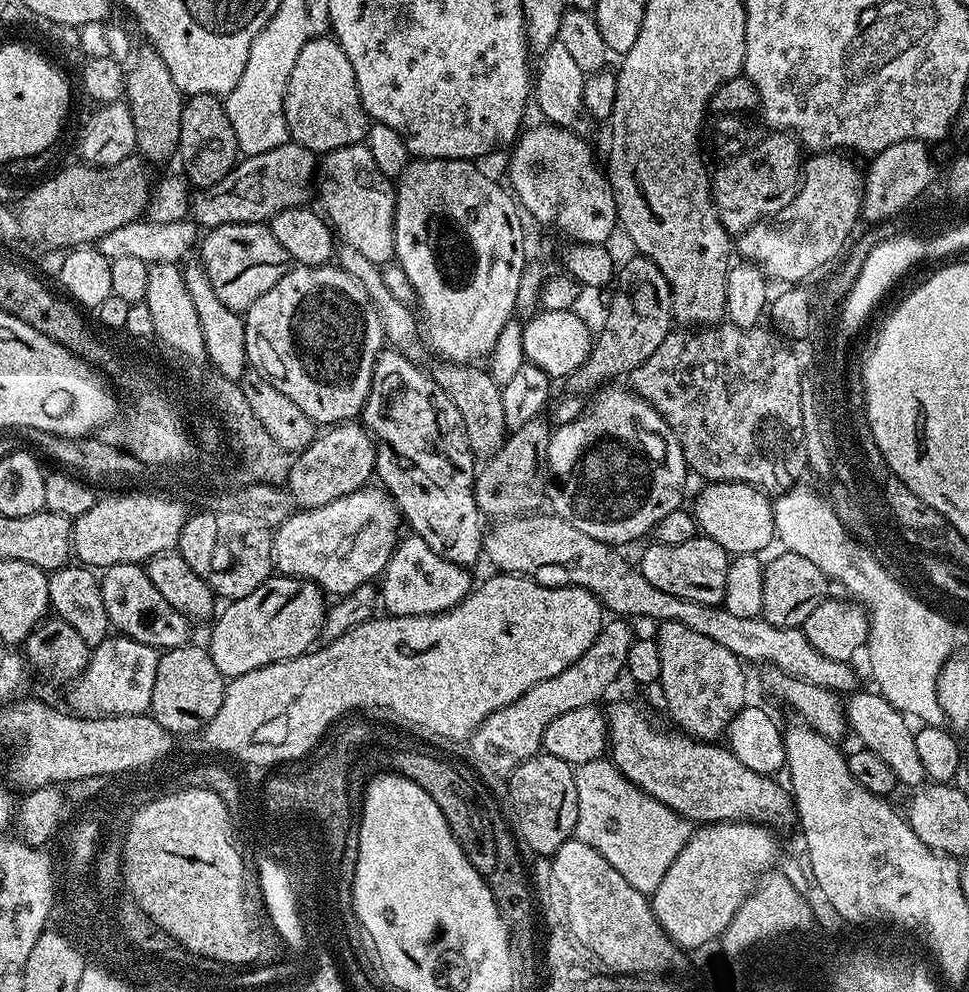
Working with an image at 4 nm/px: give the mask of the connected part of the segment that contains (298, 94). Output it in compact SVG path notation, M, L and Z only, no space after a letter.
M331 35L316 36L298 54L286 86L284 113L289 137L315 154L333 152L365 139L370 121L354 82L354 66Z

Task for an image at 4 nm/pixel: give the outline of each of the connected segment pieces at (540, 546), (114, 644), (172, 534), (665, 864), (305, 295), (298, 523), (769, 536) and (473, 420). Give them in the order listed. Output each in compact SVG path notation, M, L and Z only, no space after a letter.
M521 514L500 518L493 523L496 525L492 529L489 527L485 531L482 552L486 560L488 556L489 562L496 567L493 569L513 576L529 576L547 588L585 588L596 596L609 613L620 618L649 616L655 622L676 620L690 630L698 630L698 634L706 634L706 638L714 638L718 646L726 646L726 650L740 657L741 661L757 660L763 666L777 668L788 676L814 682L816 686L829 688L837 694L851 693L857 687L856 672L851 668L853 665L846 660L818 654L818 650L810 646L810 638L806 638L803 627L783 628L763 618L738 618L723 606L699 604L666 594L666 590L650 586L639 567L633 561L631 564L624 560L620 553L623 551L590 538L590 534L582 534L578 526L566 522L561 516L540 515Z
M123 634L109 635L107 640L91 649L88 666L72 686L67 707L75 715L89 718L145 715L152 706L159 661L160 652L154 646Z
M121 491L121 496L101 495L86 514L72 520L72 551L81 565L93 570L115 564L143 565L177 547L184 523L190 517L189 509L168 494L130 491Z
M611 759L591 760L579 765L575 773L578 786L575 839L598 850L634 890L645 894L655 892L662 878L666 878L666 870L670 870L674 858L678 858L686 846L694 831L693 825L630 783Z
M339 266L289 267L285 276L278 278L278 282L274 282L274 286L266 290L266 294L262 294L249 306L248 311L243 313L243 318L246 326L246 354L249 365L281 391L286 398L290 398L290 402L294 402L294 406L298 406L302 414L306 414L318 426L335 426L341 422L355 421L363 413L364 403L370 394L376 357L385 351L386 341L382 330L382 318L378 318L378 310L374 310L374 302L370 302L370 296L366 294L360 281L351 276L349 272L345 272Z
M365 486L363 488L359 488L358 491L346 494L342 498L326 502L326 506L318 506L317 508L305 508L303 510L293 511L291 516L288 517L287 521L280 523L273 533L270 553L273 567L279 572L279 575L294 576L297 580L313 580L313 582L317 584L318 587L321 588L325 593L331 594L331 592L333 592L333 597L336 598L350 594L362 584L375 581L377 577L383 573L384 567L386 567L388 564L388 559L392 556L392 551L396 549L396 545L401 539L402 531L400 532L400 524L402 528L402 517L400 515L400 509L397 508L396 503L394 503L392 497L384 491L383 487L372 487L373 486Z
M708 482L703 487L694 507L699 531L718 542L729 554L760 554L768 543L776 540L772 500L760 489L750 484L719 482Z
M440 362L437 365L436 369L431 369L430 375L442 390L446 390L454 406L458 406L458 414L462 414L464 419L466 438L473 453L480 458L495 454L506 439L506 418L503 417L501 385L493 380L491 371L484 369L483 372L482 369L476 368L480 366L473 366L471 363Z

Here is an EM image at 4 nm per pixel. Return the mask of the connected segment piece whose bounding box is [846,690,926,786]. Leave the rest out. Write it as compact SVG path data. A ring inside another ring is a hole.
M853 691L846 700L848 725L853 734L855 732L857 738L861 740L860 744L865 749L886 762L901 785L903 783L916 784L912 786L923 785L926 777L922 770L922 761L918 759L918 750L914 746L916 733L909 717L898 711L886 697L880 695L879 691L860 691Z

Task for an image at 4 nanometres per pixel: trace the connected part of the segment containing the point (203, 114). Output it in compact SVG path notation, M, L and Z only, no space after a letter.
M189 96L184 101L182 110L182 126L180 127L180 147L178 160L184 163L182 169L189 185L202 188L200 190L212 190L219 180L227 181L238 163L238 149L234 138L234 126L230 126L230 118L224 109L224 102L218 96Z

